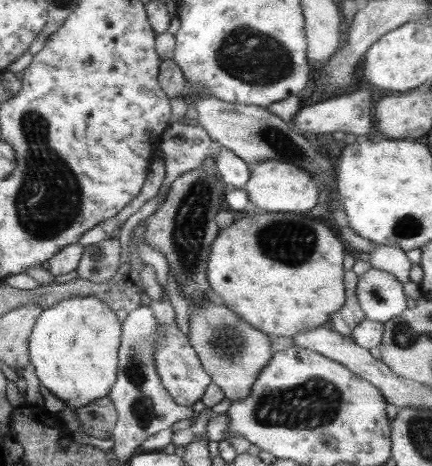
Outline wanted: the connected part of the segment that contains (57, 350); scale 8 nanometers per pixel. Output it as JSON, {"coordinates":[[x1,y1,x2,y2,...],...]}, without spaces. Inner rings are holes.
{"coordinates":[[74,295,41,311,29,337,30,361,44,387,66,404,66,412,107,397,116,382,122,323,96,296]]}

